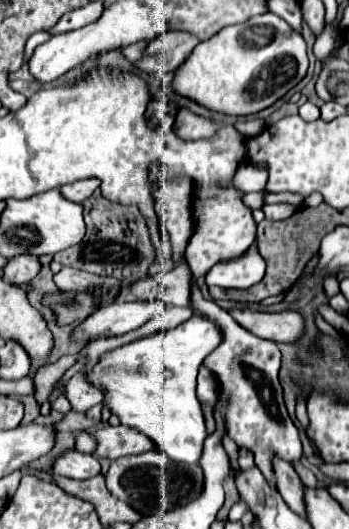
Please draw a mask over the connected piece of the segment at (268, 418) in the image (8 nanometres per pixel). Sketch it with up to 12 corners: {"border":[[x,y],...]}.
{"border":[[206,301],[194,313],[224,341],[206,357],[226,393],[228,435],[254,453],[272,459],[302,457],[278,381],[280,349]]}

